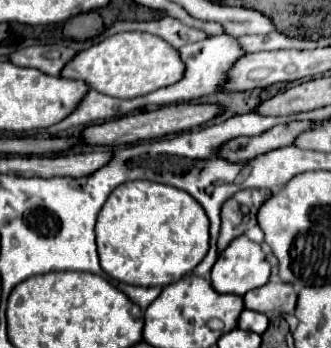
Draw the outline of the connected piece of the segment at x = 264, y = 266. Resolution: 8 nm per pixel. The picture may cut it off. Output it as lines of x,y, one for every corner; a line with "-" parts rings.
243,235
219,253
211,269
211,283
217,293
245,295
247,291
265,285
269,275
271,263
267,261
261,245

